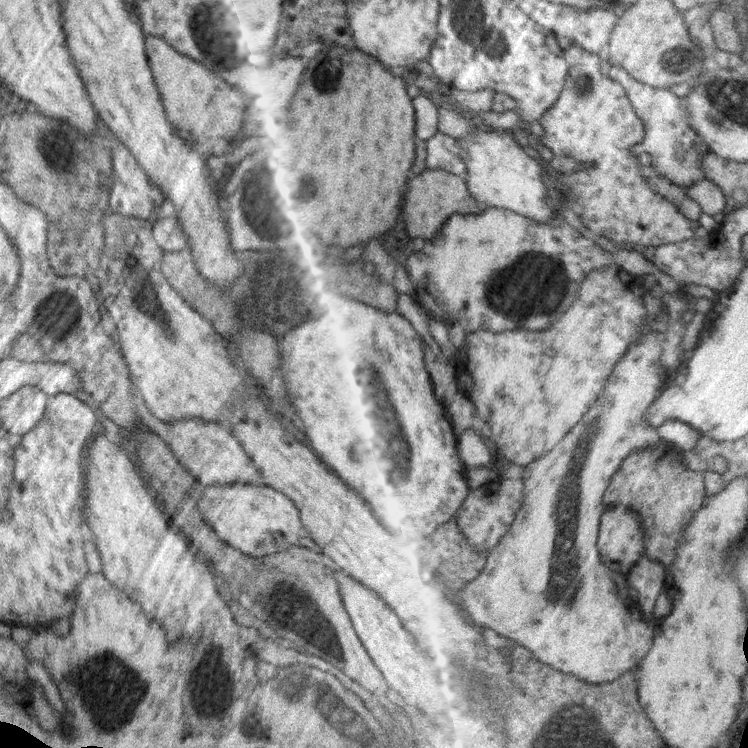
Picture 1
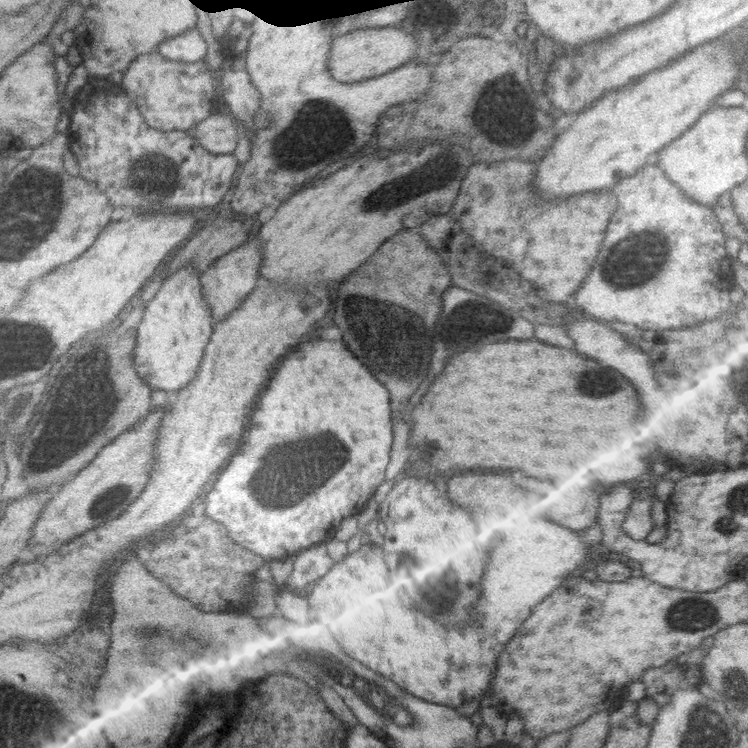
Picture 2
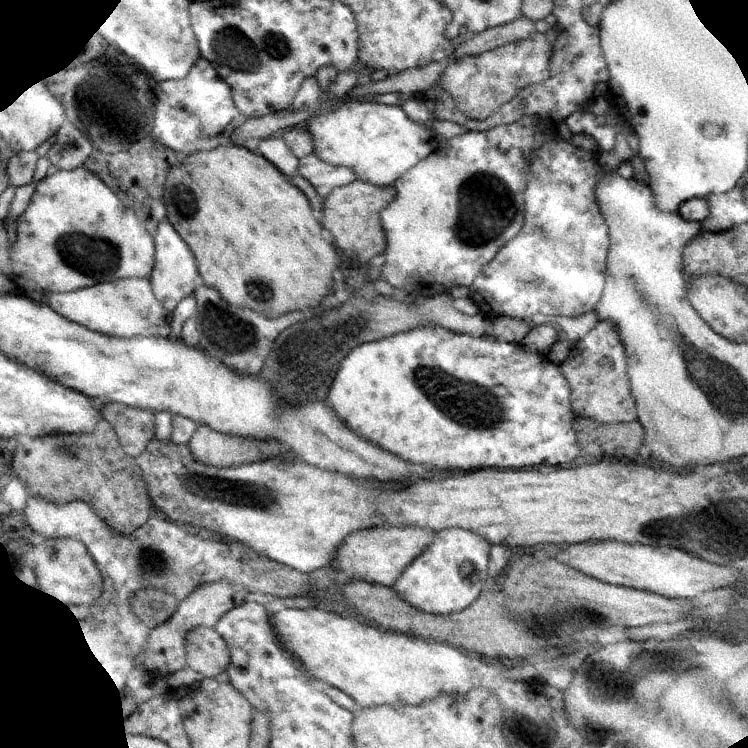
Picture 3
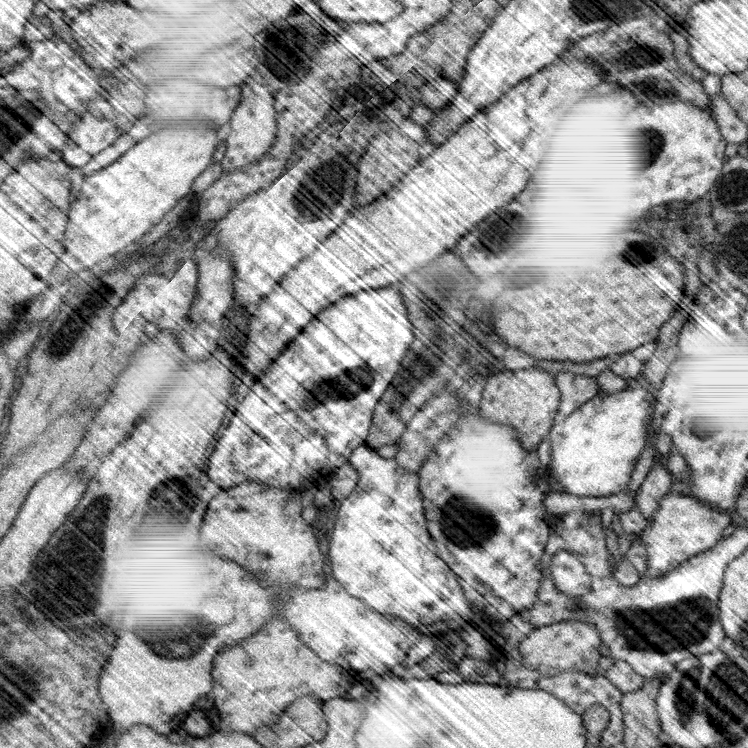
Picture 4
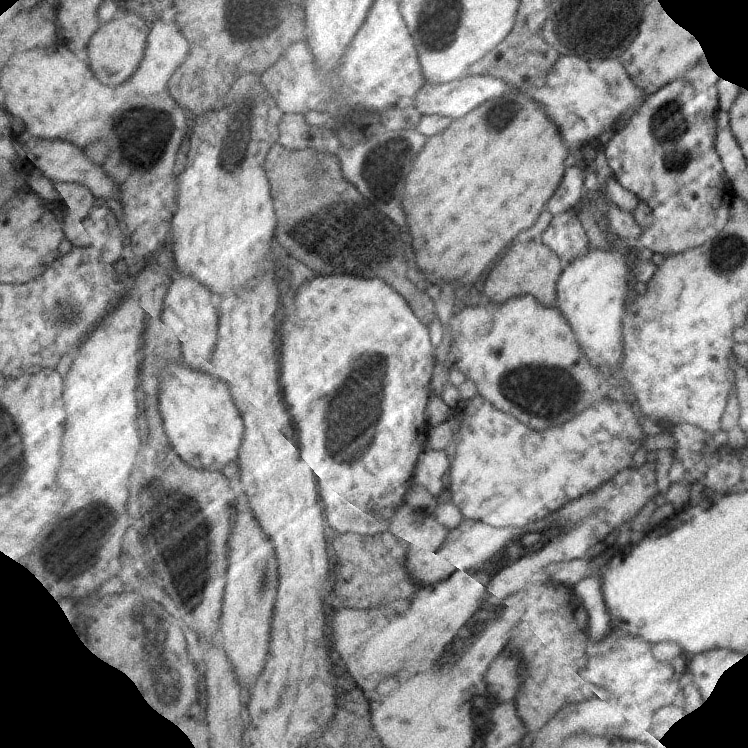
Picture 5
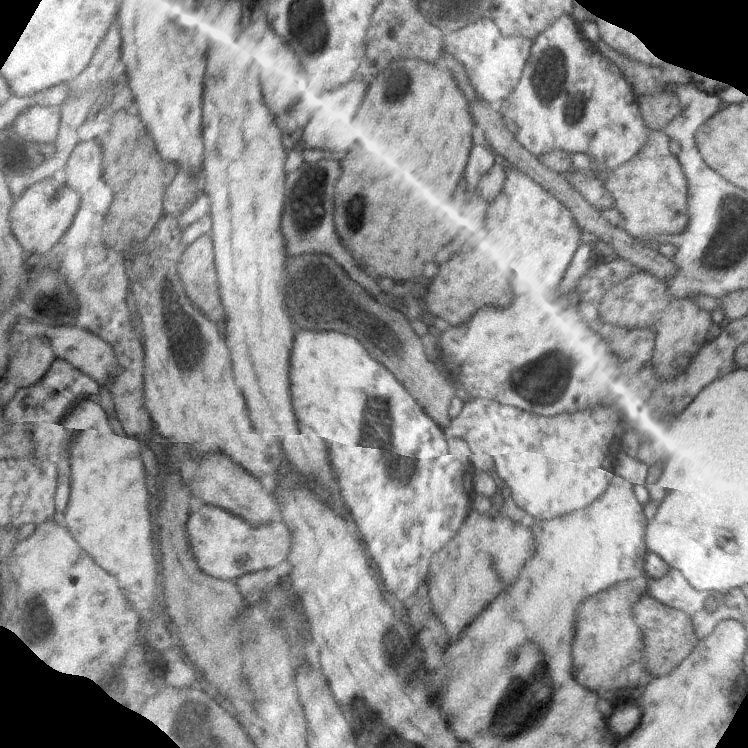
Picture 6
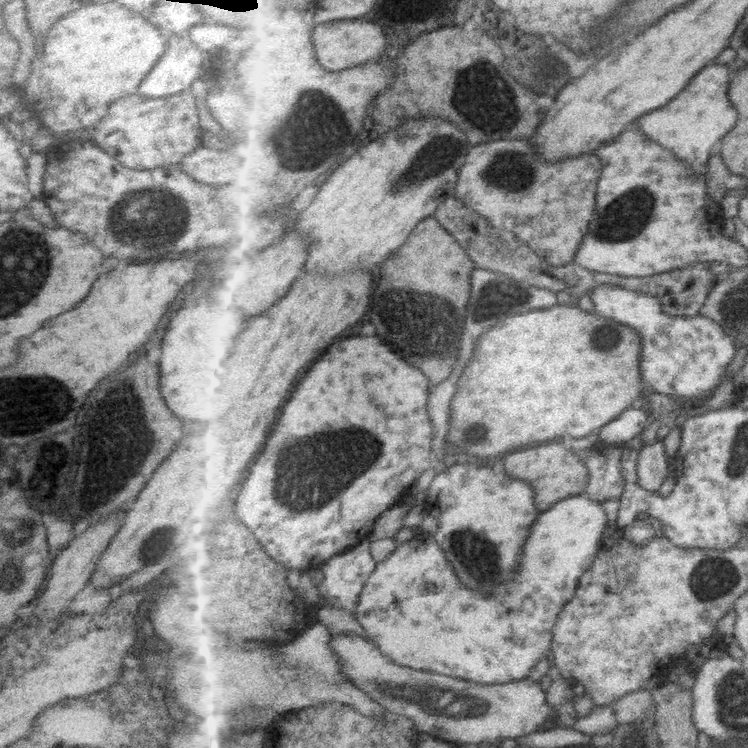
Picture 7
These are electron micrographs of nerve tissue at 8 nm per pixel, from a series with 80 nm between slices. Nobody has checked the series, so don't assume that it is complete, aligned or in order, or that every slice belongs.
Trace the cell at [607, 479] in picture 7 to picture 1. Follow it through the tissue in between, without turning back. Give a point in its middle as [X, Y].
[445, 148]

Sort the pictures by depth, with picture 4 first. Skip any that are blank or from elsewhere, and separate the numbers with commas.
4, 6, 3, 1, 5, 2, 7

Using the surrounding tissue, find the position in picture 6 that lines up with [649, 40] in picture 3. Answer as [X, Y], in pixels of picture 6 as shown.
[729, 434]

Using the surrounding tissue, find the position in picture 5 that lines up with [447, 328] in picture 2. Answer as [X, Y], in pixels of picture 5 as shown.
[373, 188]

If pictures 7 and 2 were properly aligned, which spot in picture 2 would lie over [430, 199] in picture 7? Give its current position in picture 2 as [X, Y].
[422, 213]

